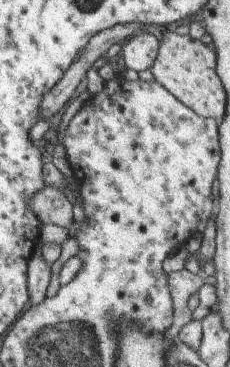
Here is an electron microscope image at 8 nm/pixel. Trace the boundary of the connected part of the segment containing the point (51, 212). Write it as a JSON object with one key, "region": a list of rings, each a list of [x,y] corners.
{"region":[[[44,186],[27,201],[30,211],[41,221],[42,225],[54,223],[70,228],[74,222],[74,206],[62,190]]]}

